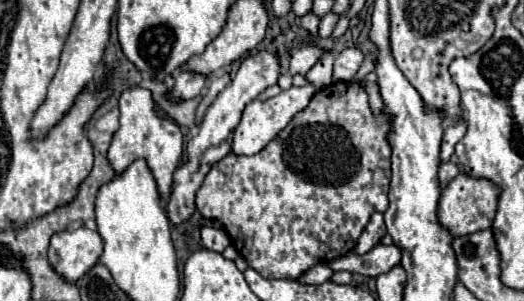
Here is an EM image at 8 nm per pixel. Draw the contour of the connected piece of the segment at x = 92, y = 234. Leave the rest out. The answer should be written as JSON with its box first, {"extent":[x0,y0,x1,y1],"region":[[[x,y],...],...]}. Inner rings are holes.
{"extent":[49,225,103,281],"region":[[[85,225],[77,229],[65,229],[51,237],[49,259],[55,271],[59,271],[67,281],[81,279],[103,253],[103,241],[97,231]]]}

